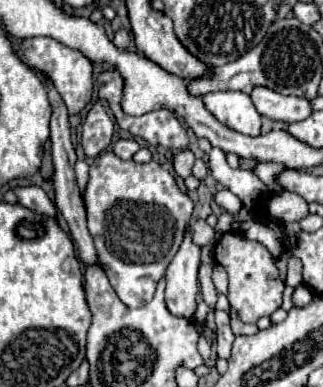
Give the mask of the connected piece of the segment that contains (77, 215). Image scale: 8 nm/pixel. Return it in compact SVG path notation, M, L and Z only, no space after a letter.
M44 75L44 85L48 91L48 101L52 105L52 119L50 119L50 139L52 139L52 159L54 159L54 187L56 187L56 207L60 209L60 213L64 215L68 229L70 229L70 237L74 239L76 247L78 247L78 255L80 259L88 265L88 263L96 263L96 249L92 243L92 237L88 233L86 227L86 209L84 209L84 201L80 197L78 185L76 185L76 175L74 175L74 163L76 163L76 153L74 153L74 145L70 141L70 125L68 125L68 109L60 97L60 93L56 91L54 83L50 77Z

